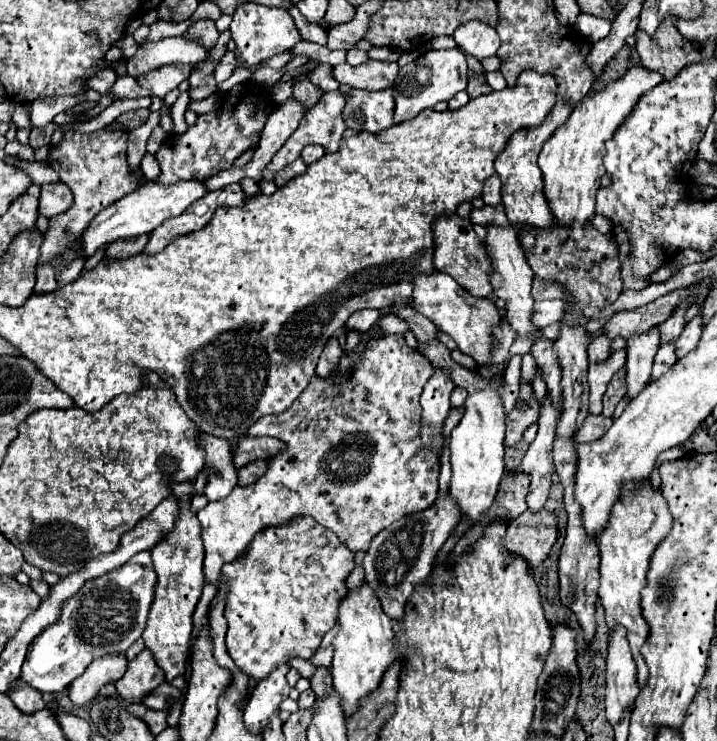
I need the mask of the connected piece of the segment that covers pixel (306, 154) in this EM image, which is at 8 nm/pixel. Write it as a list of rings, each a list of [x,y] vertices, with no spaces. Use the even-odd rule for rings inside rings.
[[[306,145],[300,157],[302,157],[302,161],[304,161],[306,165],[310,165],[310,163],[318,161],[324,153],[326,153],[326,151],[324,151],[324,147],[320,147],[320,145]]]

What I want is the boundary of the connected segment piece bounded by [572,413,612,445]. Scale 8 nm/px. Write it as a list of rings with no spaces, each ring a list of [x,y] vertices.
[[[588,413],[586,419],[582,421],[582,425],[580,425],[580,431],[572,437],[572,441],[574,441],[574,445],[584,443],[584,441],[596,441],[610,429],[610,425],[612,425],[610,417]]]

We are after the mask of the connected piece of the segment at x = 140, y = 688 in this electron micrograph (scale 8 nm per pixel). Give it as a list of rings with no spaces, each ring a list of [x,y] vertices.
[[[144,649],[134,661],[128,663],[128,671],[116,681],[118,695],[128,703],[142,703],[142,699],[164,683],[164,673],[156,665],[152,653]]]

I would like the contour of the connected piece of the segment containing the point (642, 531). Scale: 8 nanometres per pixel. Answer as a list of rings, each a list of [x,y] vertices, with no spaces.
[[[650,483],[642,487],[626,487],[626,495],[612,507],[610,523],[598,535],[598,549],[600,549],[600,589],[598,597],[606,609],[606,623],[610,629],[616,625],[626,627],[630,649],[638,667],[638,685],[640,689],[648,683],[648,667],[644,657],[640,655],[640,647],[646,643],[650,635],[650,625],[642,617],[640,607],[640,593],[646,587],[646,573],[650,569],[652,553],[656,551],[658,543],[670,533],[672,515],[666,507],[666,499],[660,491],[652,491]]]

